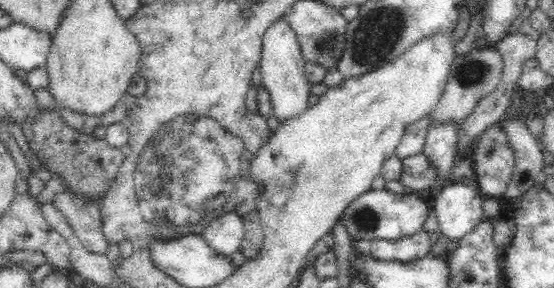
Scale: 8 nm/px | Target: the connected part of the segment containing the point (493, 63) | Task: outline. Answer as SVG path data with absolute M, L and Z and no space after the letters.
M495 47L472 49L466 55L456 55L450 65L443 93L426 115L430 125L462 122L486 95L495 91L501 81L502 69L503 60Z

